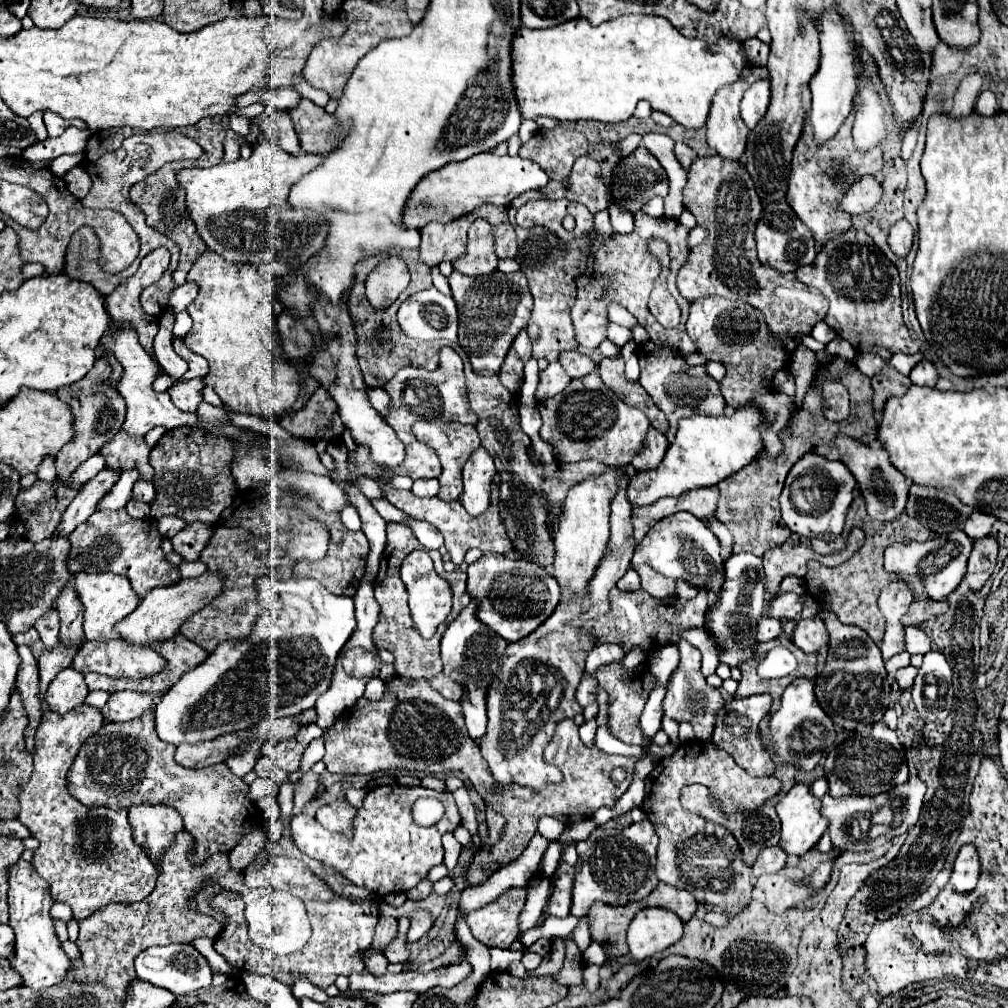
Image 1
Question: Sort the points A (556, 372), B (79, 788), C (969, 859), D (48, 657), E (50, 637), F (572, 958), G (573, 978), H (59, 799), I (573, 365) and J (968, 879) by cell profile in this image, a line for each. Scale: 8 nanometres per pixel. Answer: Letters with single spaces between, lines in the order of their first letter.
A
B
C J
D
E
F G
H
I

